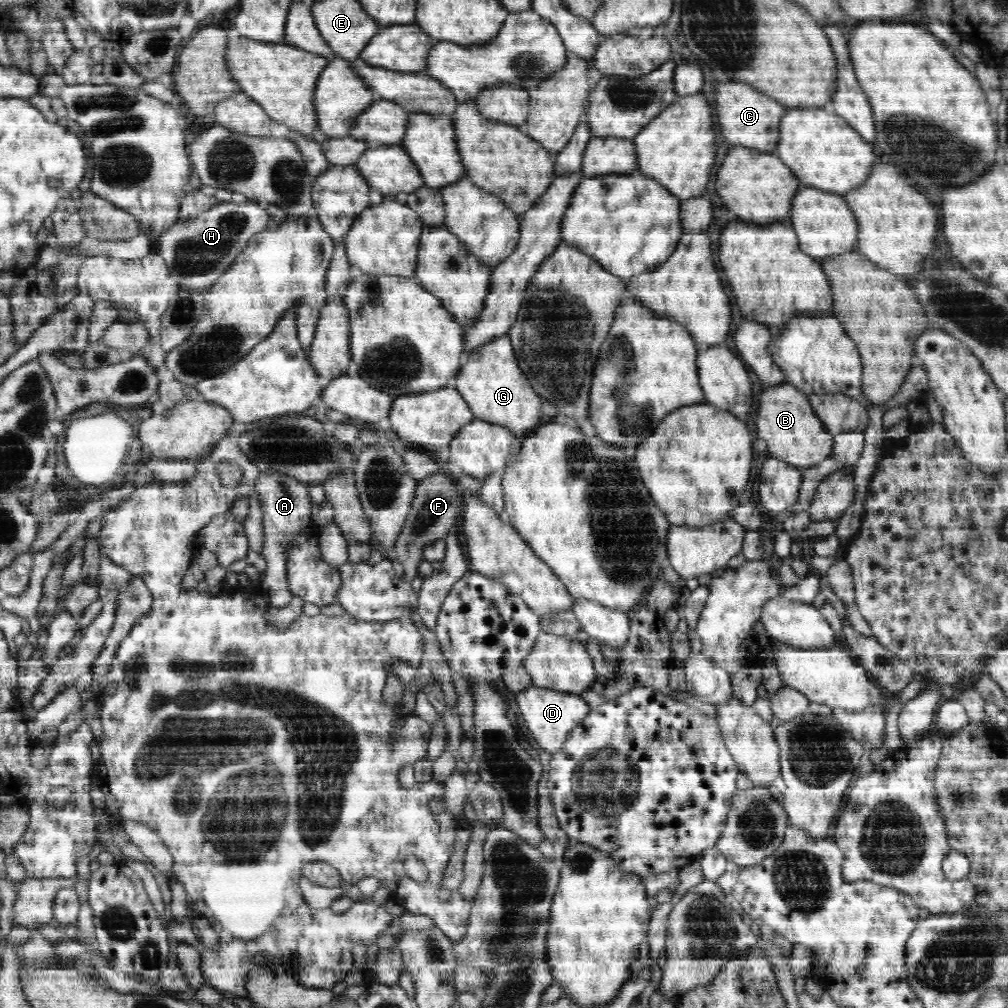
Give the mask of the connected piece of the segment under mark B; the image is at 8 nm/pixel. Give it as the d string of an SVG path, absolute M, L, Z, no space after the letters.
M782 385L762 390L756 416L756 428L760 438L768 442L768 452L772 457L795 465L801 469L811 467L831 456L835 439L827 431L826 425L816 416L811 401L794 385Z

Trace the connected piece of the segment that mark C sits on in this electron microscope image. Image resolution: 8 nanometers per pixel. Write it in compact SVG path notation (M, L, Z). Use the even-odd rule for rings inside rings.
M732 82L732 84L720 84L716 86L716 123L720 124L720 132L724 136L724 142L722 142L722 152L718 154L726 154L730 148L734 146L746 146L746 148L756 148L756 150L764 150L764 152L774 152L779 142L779 126L782 122L782 116L786 114L786 108L772 100L770 96L766 96L764 92L758 92L754 88L750 88L748 84L738 84L738 82Z

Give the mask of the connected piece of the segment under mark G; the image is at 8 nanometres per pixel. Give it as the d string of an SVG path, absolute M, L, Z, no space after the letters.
M507 334L472 351L466 366L461 368L451 385L467 400L475 419L508 427L515 435L517 443L524 440L526 434L530 435L532 428L542 422L542 397L532 388L526 374L520 369L511 337Z

